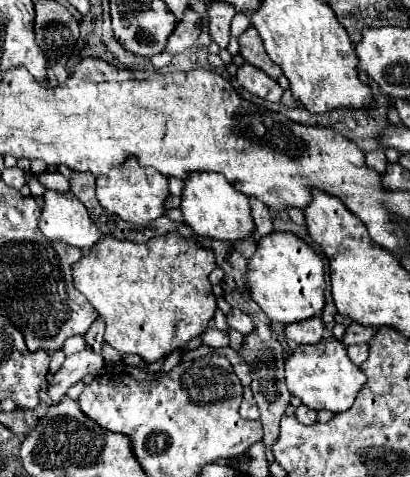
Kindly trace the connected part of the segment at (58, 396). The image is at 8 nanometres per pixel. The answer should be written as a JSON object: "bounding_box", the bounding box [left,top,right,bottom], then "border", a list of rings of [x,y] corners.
{"bounding_box":[47,349,104,405],"border":[[[85,349],[81,353],[69,355],[49,383],[49,389],[47,389],[49,405],[61,403],[61,399],[67,397],[67,389],[71,385],[81,381],[89,373],[97,375],[102,368],[104,368],[104,359],[99,353]]]}

